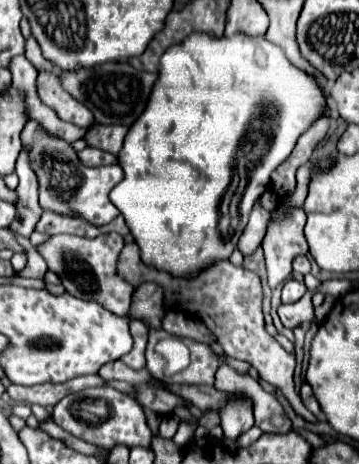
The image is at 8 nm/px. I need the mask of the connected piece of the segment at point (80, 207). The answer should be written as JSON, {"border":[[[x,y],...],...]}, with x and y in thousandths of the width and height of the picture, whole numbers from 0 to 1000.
{"border":[[[81,261],[58,287],[70,321],[81,321],[81,351],[103,373],[109,390],[109,442],[120,455],[148,455],[164,463],[203,463],[265,489],[309,481],[331,455],[304,433],[304,412],[343,390],[343,364],[331,356],[292,360],[242,360],[214,347],[214,325],[164,295],[114,295],[97,261]]]}

